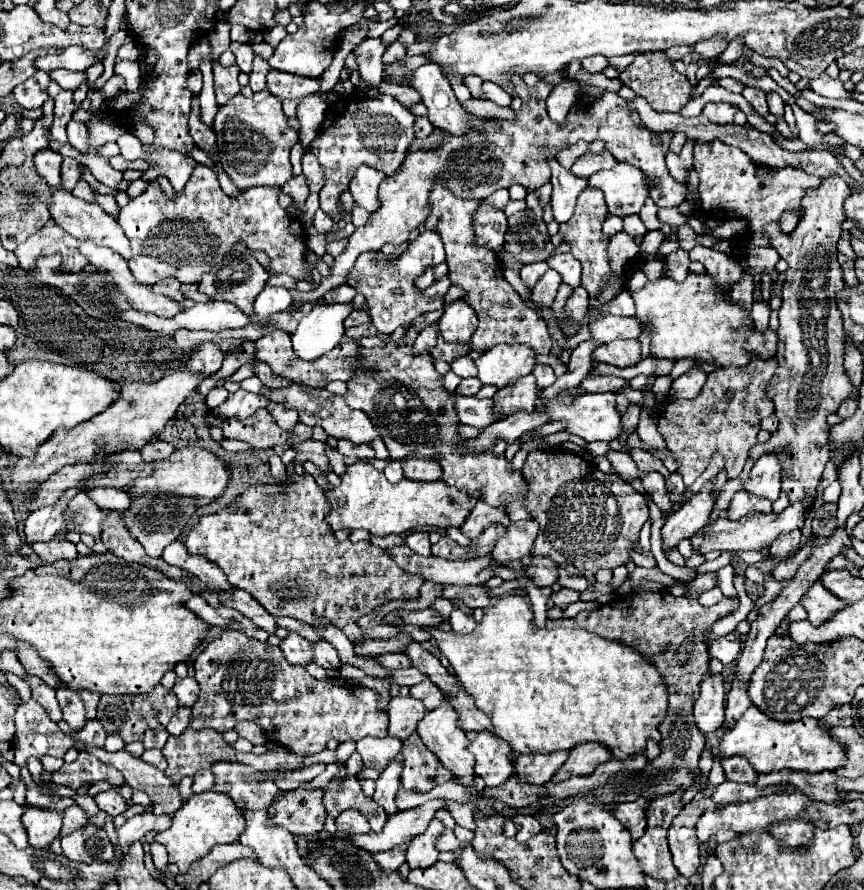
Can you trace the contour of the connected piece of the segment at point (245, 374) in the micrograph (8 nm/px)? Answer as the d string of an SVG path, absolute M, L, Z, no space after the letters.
M256 360L241 366L230 378L229 380L233 382L241 382L244 379L254 376L254 365Z

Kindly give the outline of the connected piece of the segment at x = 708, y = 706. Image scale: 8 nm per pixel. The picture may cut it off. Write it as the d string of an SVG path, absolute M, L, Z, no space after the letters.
M707 673L707 677L701 683L701 695L693 707L693 717L697 721L697 729L701 729L703 735L719 729L725 721L723 711L725 711L723 677Z

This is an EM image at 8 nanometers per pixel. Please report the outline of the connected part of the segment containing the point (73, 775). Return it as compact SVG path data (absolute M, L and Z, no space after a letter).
M81 751L73 763L65 763L59 771L55 771L51 781L67 785L71 789L81 789L99 781L107 781L109 785L123 785L125 777L121 777L121 773L117 773L117 769L113 769L111 765L97 761L97 757L93 757L91 753Z

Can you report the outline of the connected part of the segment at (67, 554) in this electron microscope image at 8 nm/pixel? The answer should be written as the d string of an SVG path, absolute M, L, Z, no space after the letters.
M53 537L53 541L37 541L31 545L33 551L45 561L45 563L53 563L57 559L75 559L77 557L77 549L73 543L69 543L67 539L57 539Z

